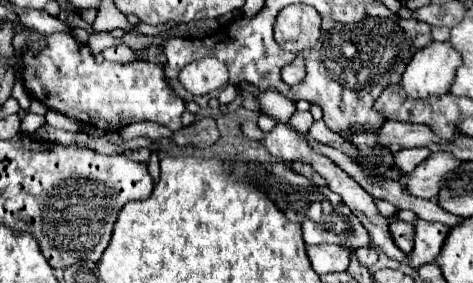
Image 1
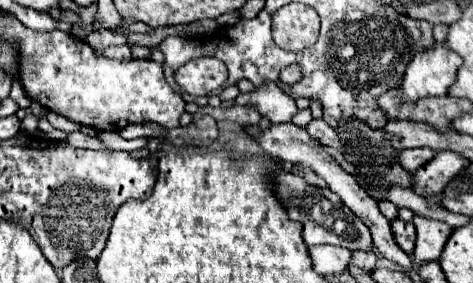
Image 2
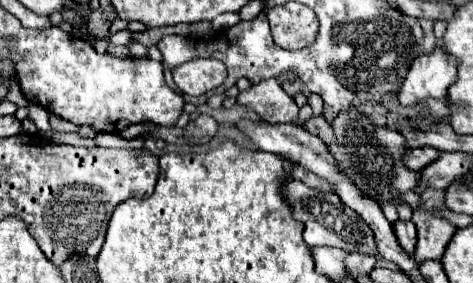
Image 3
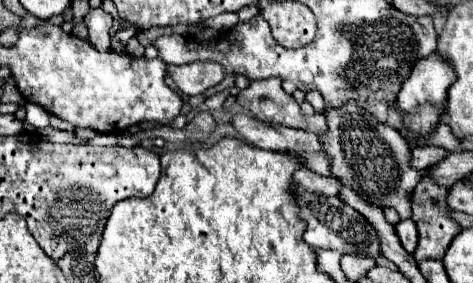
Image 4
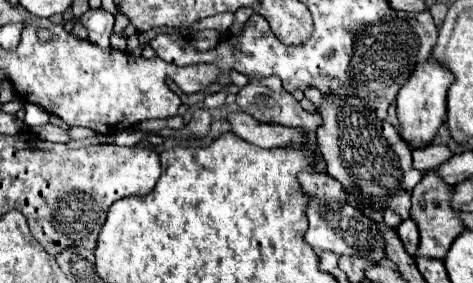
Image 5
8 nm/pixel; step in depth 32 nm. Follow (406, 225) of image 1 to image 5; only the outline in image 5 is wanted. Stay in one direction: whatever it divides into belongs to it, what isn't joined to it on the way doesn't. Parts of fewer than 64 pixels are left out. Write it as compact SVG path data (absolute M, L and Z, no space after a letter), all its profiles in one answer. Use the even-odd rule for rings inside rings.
M408 218L408 220L404 220L404 222L396 228L396 232L398 232L398 236L400 236L402 244L404 244L404 250L406 250L410 256L414 256L416 250L418 250L418 244L420 244L420 234L418 234L416 224Z

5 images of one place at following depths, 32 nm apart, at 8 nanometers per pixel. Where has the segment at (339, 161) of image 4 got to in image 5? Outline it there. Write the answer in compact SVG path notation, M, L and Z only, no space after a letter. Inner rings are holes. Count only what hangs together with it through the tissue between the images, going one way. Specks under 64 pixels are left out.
M324 94L316 112L322 116L316 138L328 174L336 178L362 208L378 212L392 210L406 220L410 216L412 190L422 180L422 174L412 166L410 148L400 140L398 130L390 122L380 120L376 112L356 96Z

